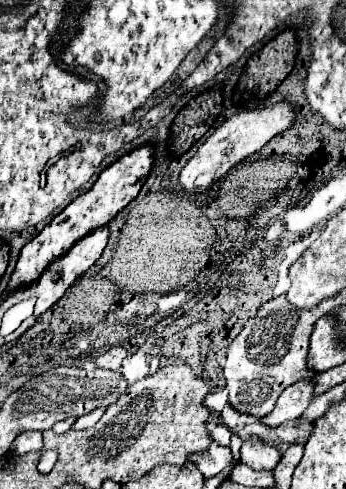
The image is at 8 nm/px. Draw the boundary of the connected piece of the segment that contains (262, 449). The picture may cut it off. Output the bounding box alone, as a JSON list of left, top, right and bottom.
[240,436,282,470]

